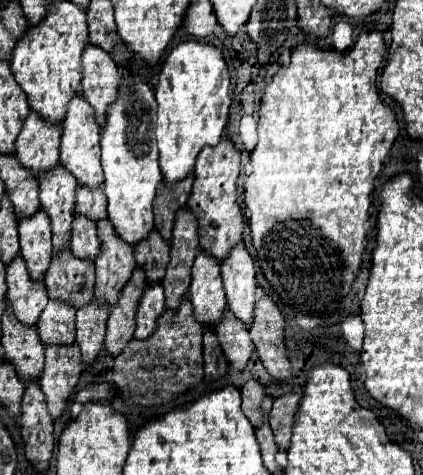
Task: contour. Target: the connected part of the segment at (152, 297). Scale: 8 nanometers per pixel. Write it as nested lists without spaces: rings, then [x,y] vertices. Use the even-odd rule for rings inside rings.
[[[147,287],[139,309],[137,309],[137,329],[135,329],[135,337],[137,339],[147,339],[153,335],[155,327],[157,327],[157,319],[163,315],[165,311],[165,297],[163,297],[163,287]]]

